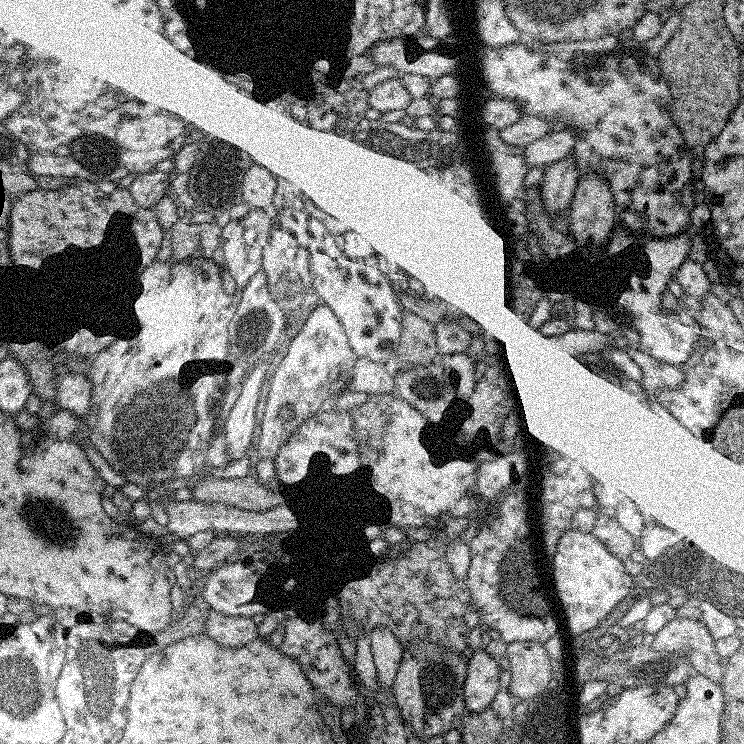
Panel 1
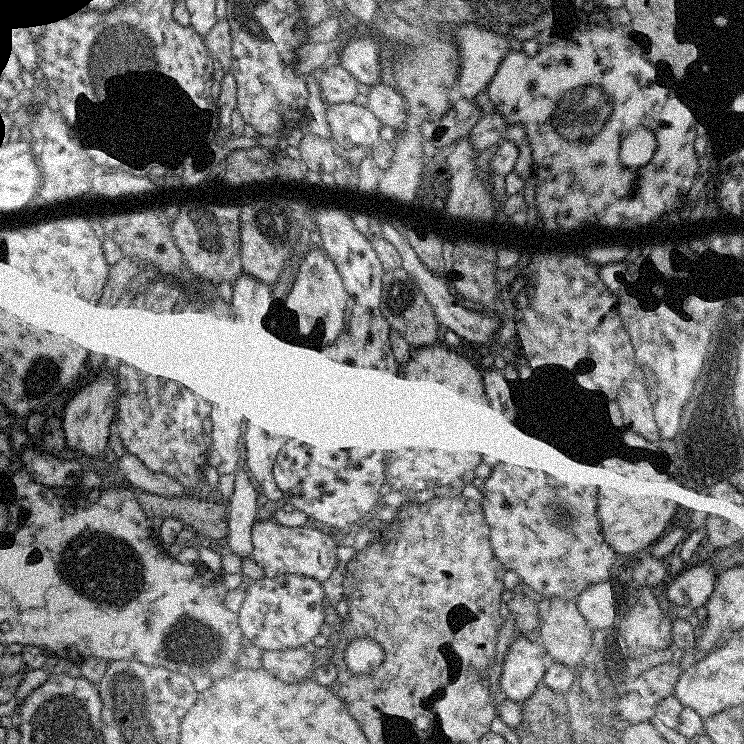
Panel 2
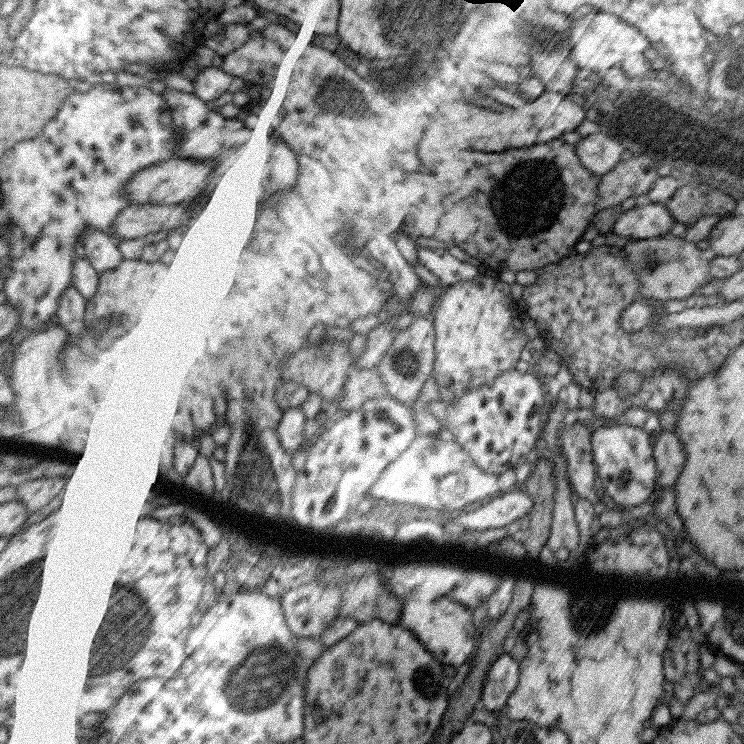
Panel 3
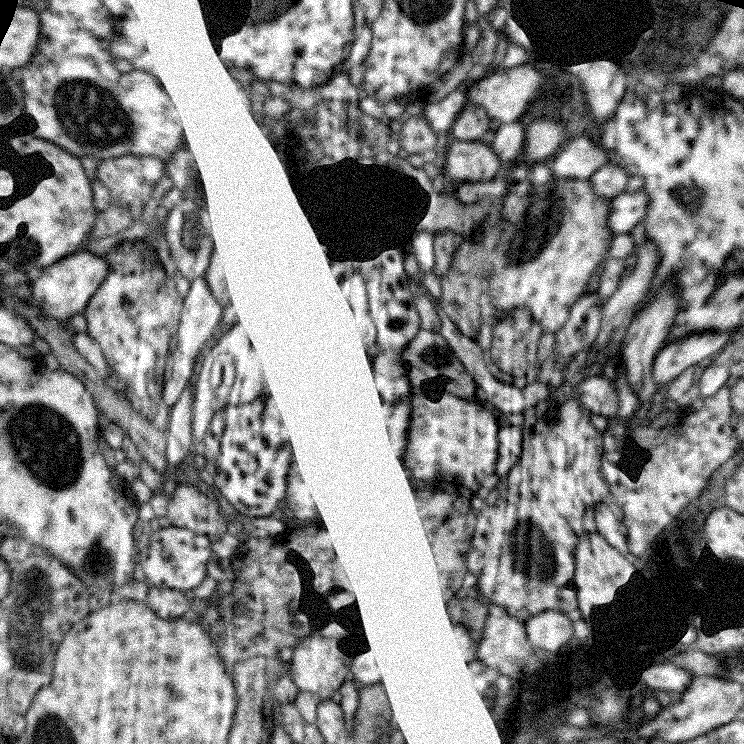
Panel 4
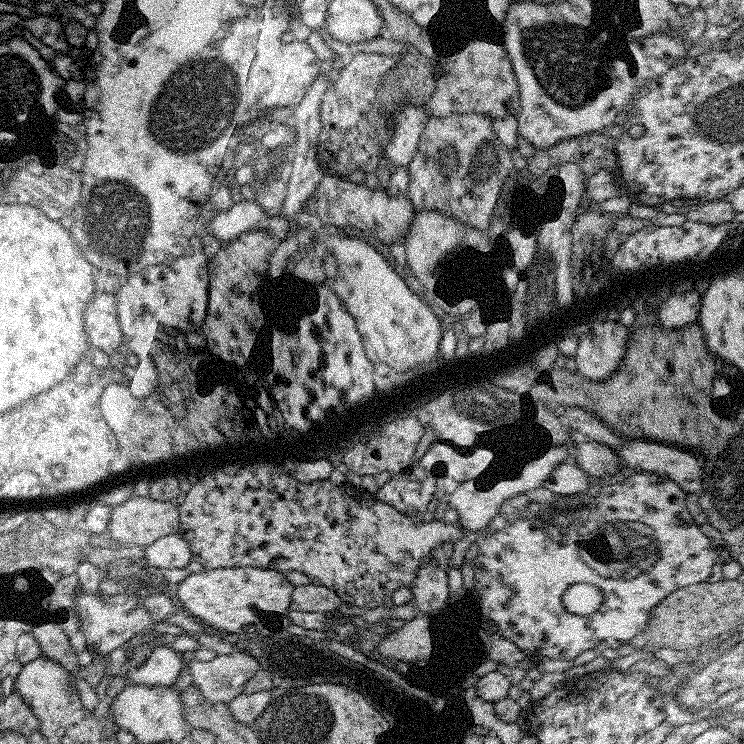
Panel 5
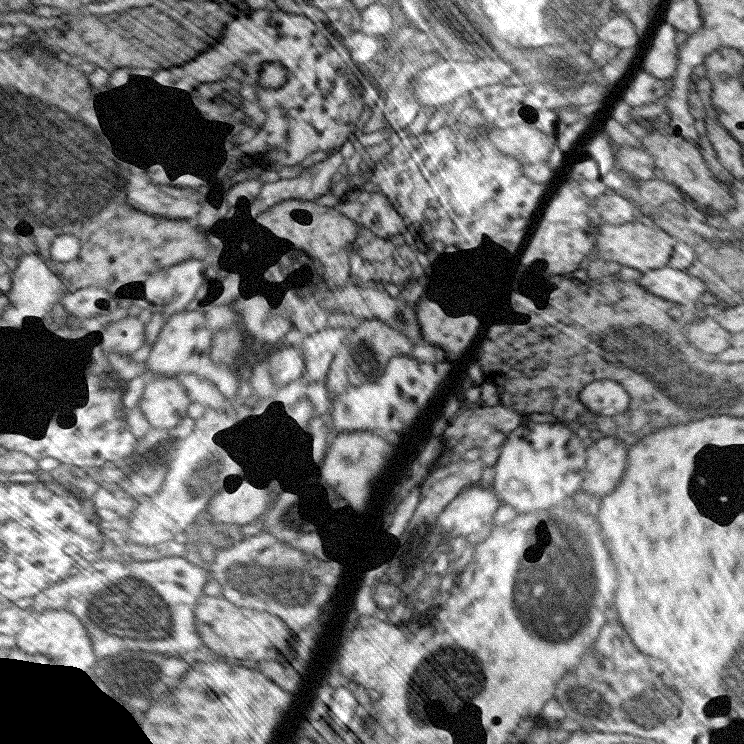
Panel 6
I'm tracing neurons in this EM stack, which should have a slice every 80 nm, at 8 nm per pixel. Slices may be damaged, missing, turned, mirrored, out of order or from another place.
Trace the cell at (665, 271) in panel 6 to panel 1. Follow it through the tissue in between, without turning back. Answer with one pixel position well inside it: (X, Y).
(483, 678)

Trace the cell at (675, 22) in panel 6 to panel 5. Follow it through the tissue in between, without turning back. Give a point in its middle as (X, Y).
(50, 691)

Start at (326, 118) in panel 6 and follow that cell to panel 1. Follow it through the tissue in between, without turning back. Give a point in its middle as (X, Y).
(624, 135)

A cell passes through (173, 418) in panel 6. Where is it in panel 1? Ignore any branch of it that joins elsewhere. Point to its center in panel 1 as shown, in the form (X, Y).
(388, 97)

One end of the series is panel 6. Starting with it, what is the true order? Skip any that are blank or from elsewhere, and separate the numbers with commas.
6, 5, 2, 4, 3, 1

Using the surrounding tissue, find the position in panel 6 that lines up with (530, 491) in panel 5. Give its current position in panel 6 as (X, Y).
(274, 181)

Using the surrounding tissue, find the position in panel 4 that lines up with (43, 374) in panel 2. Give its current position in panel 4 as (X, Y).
(22, 249)

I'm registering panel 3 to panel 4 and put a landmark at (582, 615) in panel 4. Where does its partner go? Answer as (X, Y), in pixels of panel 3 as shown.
(575, 131)

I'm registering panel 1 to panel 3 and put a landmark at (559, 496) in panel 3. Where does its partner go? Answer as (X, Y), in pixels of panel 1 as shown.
(224, 514)

